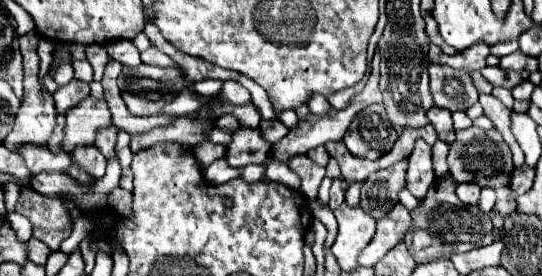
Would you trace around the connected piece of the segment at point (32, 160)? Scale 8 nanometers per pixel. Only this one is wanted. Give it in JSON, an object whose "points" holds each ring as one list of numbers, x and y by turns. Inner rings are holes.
{"points":[[23,143,19,149,25,165,37,175,41,171,65,171,71,165,71,155,65,151,51,153,47,145]]}

